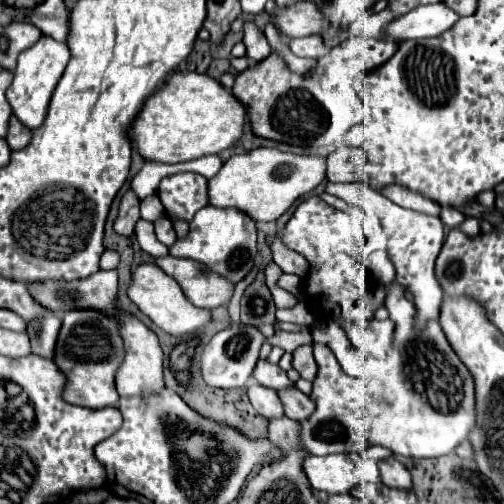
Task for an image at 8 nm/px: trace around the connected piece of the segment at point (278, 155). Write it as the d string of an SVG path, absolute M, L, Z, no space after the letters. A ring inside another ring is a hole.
M256 148L246 154L232 156L220 172L210 178L208 194L210 204L220 208L240 208L248 212L256 222L274 222L280 218L300 196L312 192L326 178L326 158L282 152L278 148ZM280 168L280 178L278 178Z

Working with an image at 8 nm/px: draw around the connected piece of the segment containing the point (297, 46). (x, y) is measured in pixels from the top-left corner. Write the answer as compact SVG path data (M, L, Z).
M308 36L308 38L294 38L290 42L290 50L296 54L296 56L302 56L302 58L322 58L324 54L328 54L328 46L324 42L322 36Z

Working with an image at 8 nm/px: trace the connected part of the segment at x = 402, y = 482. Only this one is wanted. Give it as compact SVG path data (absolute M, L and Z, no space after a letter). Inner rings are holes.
M394 456L380 462L380 474L382 482L388 488L400 488L400 490L412 490L412 474L404 464L400 464Z

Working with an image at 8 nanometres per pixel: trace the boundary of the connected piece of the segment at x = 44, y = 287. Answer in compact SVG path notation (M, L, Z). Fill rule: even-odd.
M100 270L84 280L52 282L52 284L28 284L32 296L54 312L66 312L76 308L96 308L108 314L116 310L118 274L116 270Z

